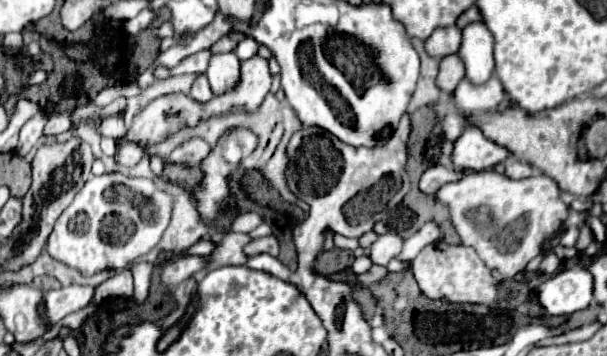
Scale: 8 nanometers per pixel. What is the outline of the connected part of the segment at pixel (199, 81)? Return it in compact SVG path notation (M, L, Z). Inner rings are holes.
M198 75L196 81L192 83L192 89L190 89L190 97L194 97L196 101L210 101L212 99L212 89L208 85L208 79L206 75Z

